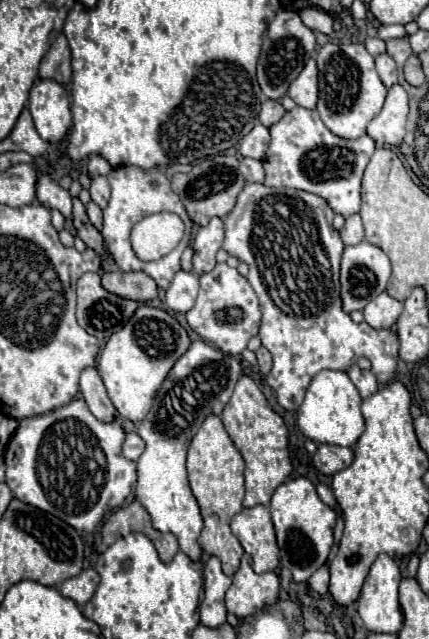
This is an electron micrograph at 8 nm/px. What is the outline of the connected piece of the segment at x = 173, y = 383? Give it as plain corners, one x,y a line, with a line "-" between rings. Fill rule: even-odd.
195,340
171,368
161,390
157,392
153,410
139,424
137,430
137,434
145,442
145,452
137,460
135,496
149,512
153,528
175,534
181,552
185,552
195,562
203,554
197,542
203,528
203,520
199,514
197,500
187,482
187,448
197,428
203,424
205,416
209,416
211,412
221,414
233,394
239,376
241,364
235,356
221,354
219,348
213,348
205,340

